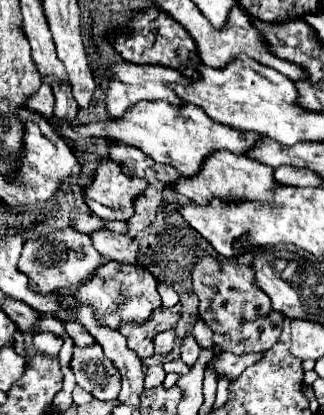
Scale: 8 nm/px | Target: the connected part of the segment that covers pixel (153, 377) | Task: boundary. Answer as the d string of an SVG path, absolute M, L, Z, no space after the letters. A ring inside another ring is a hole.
M154 365L145 370L144 388L150 389L160 386L166 377L161 365Z

